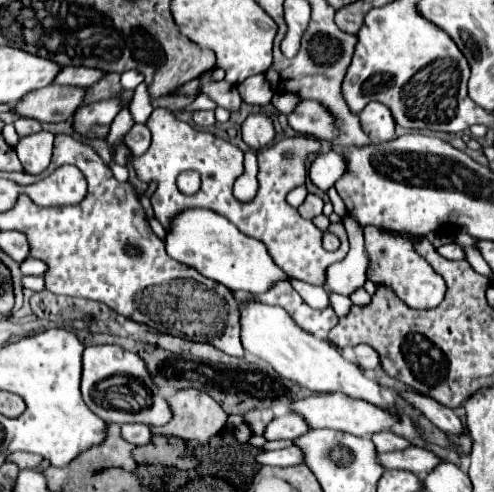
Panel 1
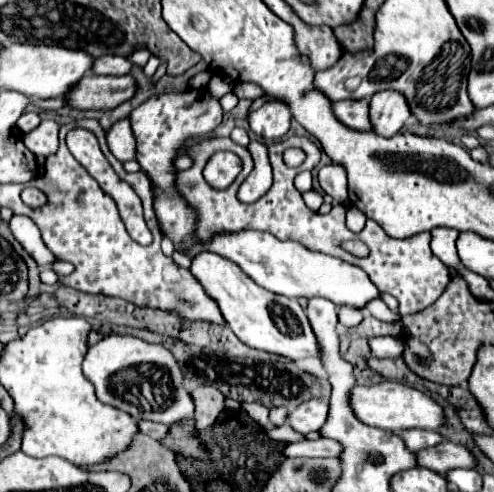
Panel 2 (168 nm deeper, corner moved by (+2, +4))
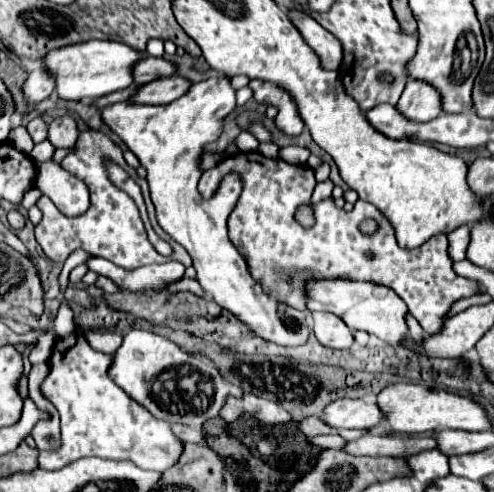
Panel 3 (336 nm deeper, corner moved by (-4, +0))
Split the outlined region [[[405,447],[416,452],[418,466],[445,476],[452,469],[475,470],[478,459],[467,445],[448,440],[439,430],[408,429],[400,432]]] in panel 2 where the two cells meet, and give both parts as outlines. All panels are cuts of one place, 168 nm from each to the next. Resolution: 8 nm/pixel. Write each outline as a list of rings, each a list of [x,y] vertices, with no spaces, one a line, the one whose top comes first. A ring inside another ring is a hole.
[[[422,428],[401,431],[400,438],[404,440],[405,447],[408,447],[409,451],[413,452],[436,447],[436,445],[448,439],[447,436],[441,435],[439,430],[422,430]]]
[[[447,441],[416,452],[418,466],[445,476],[452,469],[475,470],[478,459],[467,445]]]

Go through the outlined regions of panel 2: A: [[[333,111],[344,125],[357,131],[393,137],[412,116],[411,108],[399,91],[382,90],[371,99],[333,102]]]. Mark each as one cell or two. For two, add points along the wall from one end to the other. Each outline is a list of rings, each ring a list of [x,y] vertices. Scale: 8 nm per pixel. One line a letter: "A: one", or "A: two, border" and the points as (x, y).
A: two, border (370, 99), (368, 101), (368, 118), (373, 131)

